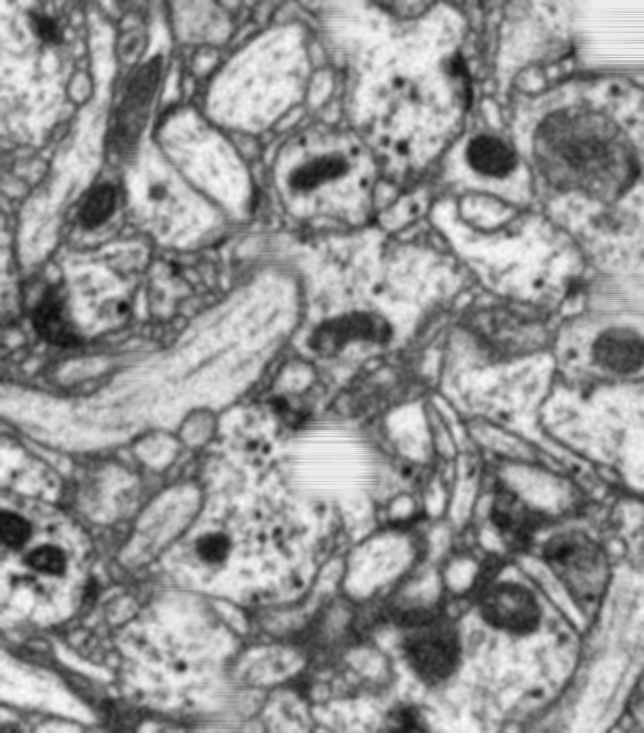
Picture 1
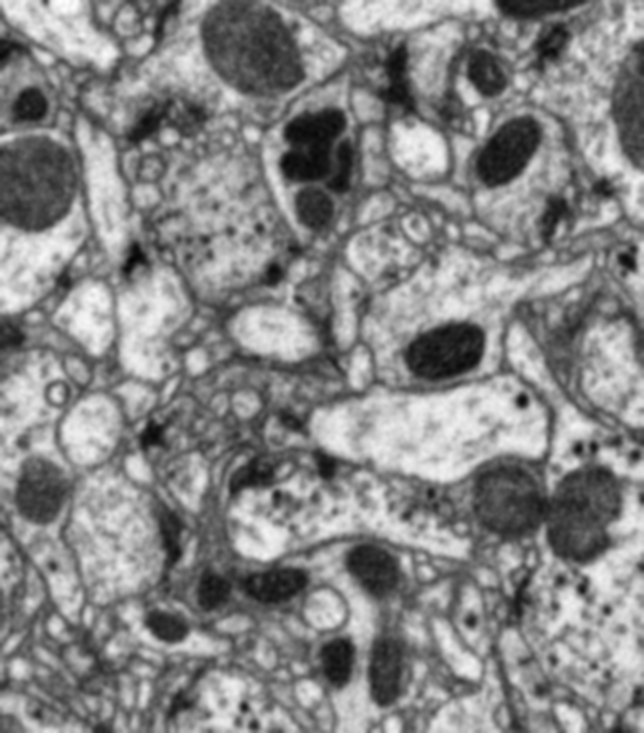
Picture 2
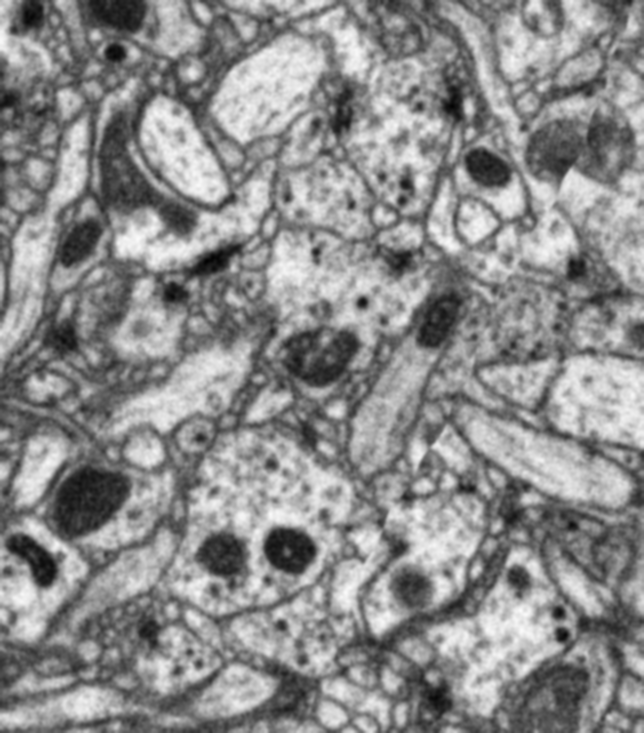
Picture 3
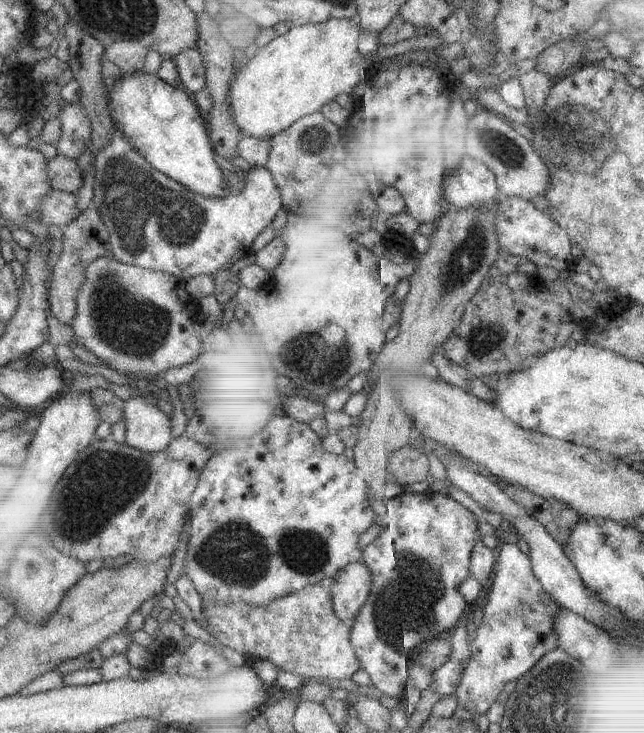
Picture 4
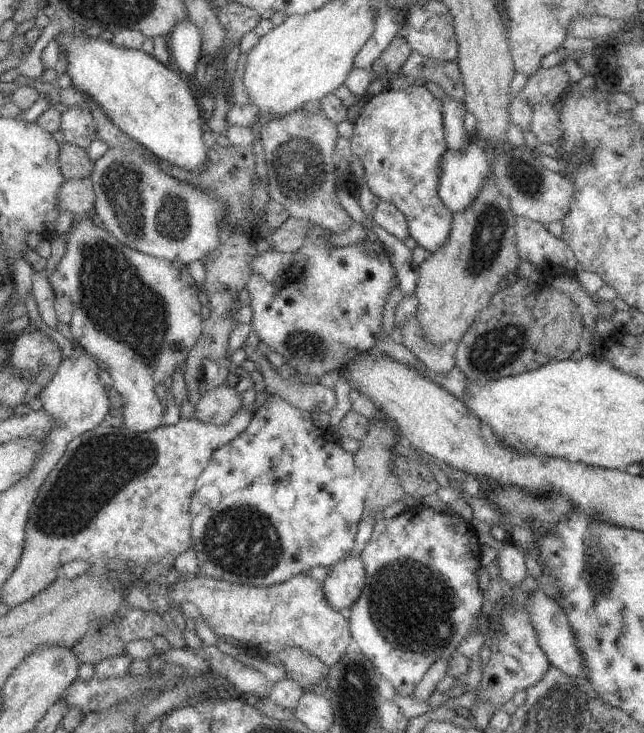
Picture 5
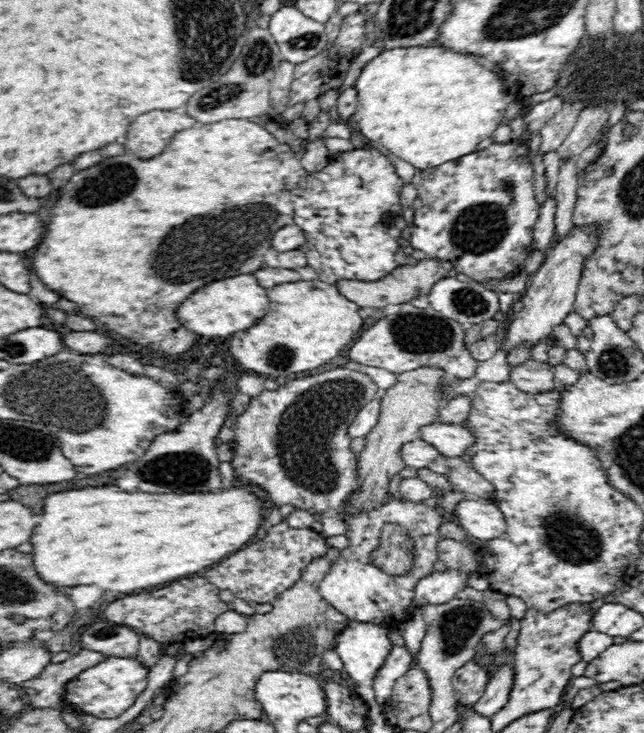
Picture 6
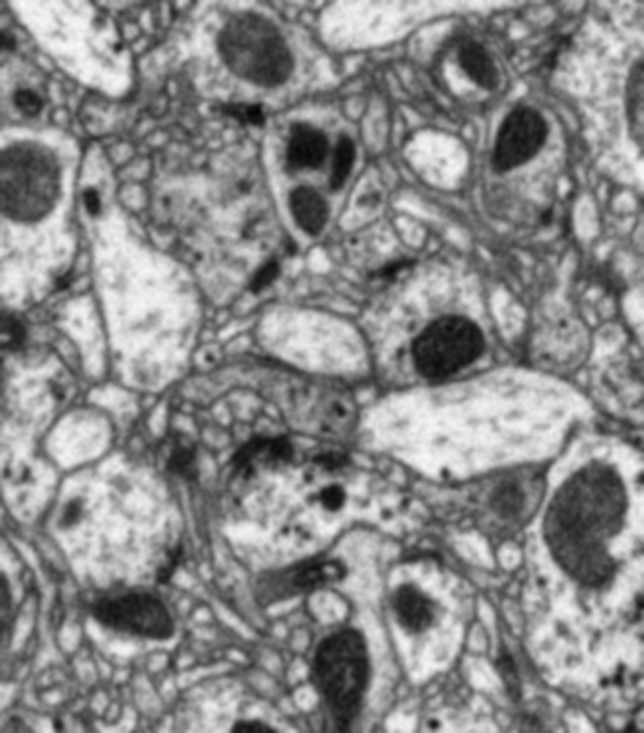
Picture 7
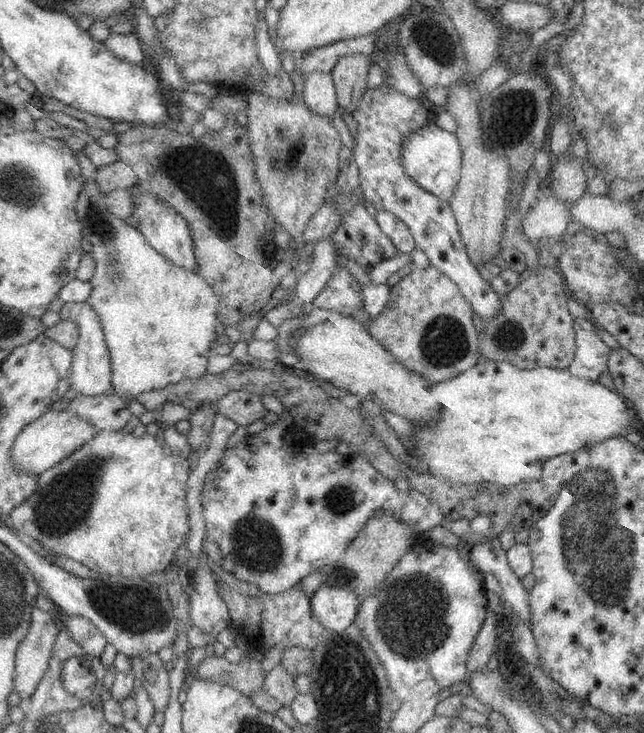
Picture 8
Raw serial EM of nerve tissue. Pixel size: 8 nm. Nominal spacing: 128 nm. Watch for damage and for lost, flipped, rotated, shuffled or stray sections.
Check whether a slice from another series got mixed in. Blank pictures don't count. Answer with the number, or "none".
6

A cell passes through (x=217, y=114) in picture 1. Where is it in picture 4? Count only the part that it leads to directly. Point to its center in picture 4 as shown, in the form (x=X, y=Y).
(x=294, y=75)

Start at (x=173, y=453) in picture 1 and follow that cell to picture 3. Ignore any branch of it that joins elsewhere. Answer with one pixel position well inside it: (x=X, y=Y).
(x=144, y=449)

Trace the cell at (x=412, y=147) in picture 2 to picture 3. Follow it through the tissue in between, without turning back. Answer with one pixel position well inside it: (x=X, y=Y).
(x=475, y=222)

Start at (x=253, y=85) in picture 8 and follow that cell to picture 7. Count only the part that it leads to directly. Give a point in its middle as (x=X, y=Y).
(x=234, y=48)

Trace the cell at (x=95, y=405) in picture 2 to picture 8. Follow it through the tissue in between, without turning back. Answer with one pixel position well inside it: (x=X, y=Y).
(x=48, y=439)

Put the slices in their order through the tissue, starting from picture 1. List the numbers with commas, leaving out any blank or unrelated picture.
1, 3, 4, 5, 8, 7, 2

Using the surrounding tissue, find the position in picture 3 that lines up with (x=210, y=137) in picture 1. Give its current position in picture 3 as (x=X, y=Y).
(x=203, y=152)

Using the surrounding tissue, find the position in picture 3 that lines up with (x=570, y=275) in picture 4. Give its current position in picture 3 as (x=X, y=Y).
(x=578, y=274)

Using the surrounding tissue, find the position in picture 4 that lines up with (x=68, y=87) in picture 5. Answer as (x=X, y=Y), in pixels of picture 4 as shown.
(x=69, y=100)

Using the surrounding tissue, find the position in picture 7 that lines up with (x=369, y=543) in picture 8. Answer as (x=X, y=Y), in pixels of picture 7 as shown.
(x=361, y=536)

